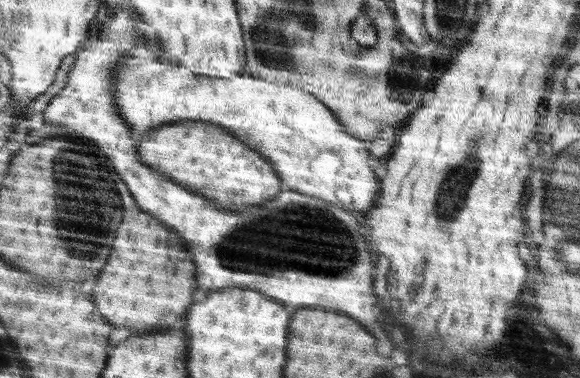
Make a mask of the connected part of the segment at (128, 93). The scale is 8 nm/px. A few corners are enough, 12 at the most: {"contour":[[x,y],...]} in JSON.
{"contour":[[145,46],[116,100],[141,140],[227,129],[283,187],[349,211],[382,190],[367,141],[317,96],[207,77]]}

